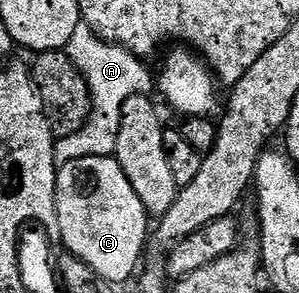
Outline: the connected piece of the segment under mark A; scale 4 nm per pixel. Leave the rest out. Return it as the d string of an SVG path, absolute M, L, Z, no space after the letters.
M82 20L73 32L65 49L67 56L86 78L91 94L91 112L86 122L69 136L60 137L55 144L56 167L63 167L77 158L107 157L115 153L117 136L120 133L121 110L133 96L152 95L155 90L155 76L144 65L140 57L119 44L100 38Z

